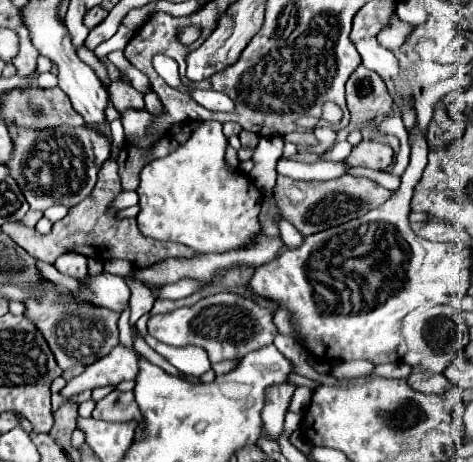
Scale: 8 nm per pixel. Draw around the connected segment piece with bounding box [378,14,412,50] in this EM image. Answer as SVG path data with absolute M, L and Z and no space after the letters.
M392 14L392 18L388 20L388 24L378 34L380 44L384 48L388 48L388 50L394 50L394 48L398 48L404 42L404 38L410 34L410 30L412 30L412 26L408 22L400 20L398 14Z

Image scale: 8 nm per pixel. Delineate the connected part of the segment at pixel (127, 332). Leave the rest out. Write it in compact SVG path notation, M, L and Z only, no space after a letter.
M130 306L124 310L124 314L118 320L119 341L120 344L126 344L126 348L134 350L132 342L132 330L130 330Z

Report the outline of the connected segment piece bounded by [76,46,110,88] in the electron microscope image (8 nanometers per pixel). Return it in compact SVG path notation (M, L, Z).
M76 48L76 54L78 54L78 58L82 60L82 62L86 62L96 74L98 74L98 78L102 80L102 84L108 88L108 84L110 84L110 80L108 80L108 74L106 74L106 66L94 56L94 52L90 52L88 48Z

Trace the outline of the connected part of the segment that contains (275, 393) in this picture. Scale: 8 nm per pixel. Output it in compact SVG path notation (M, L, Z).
M278 384L278 388L270 388L270 396L266 396L266 404L264 404L264 428L270 432L270 436L276 440L278 434L282 432L282 424L284 424L284 414L290 406L292 394L296 390L296 384Z

